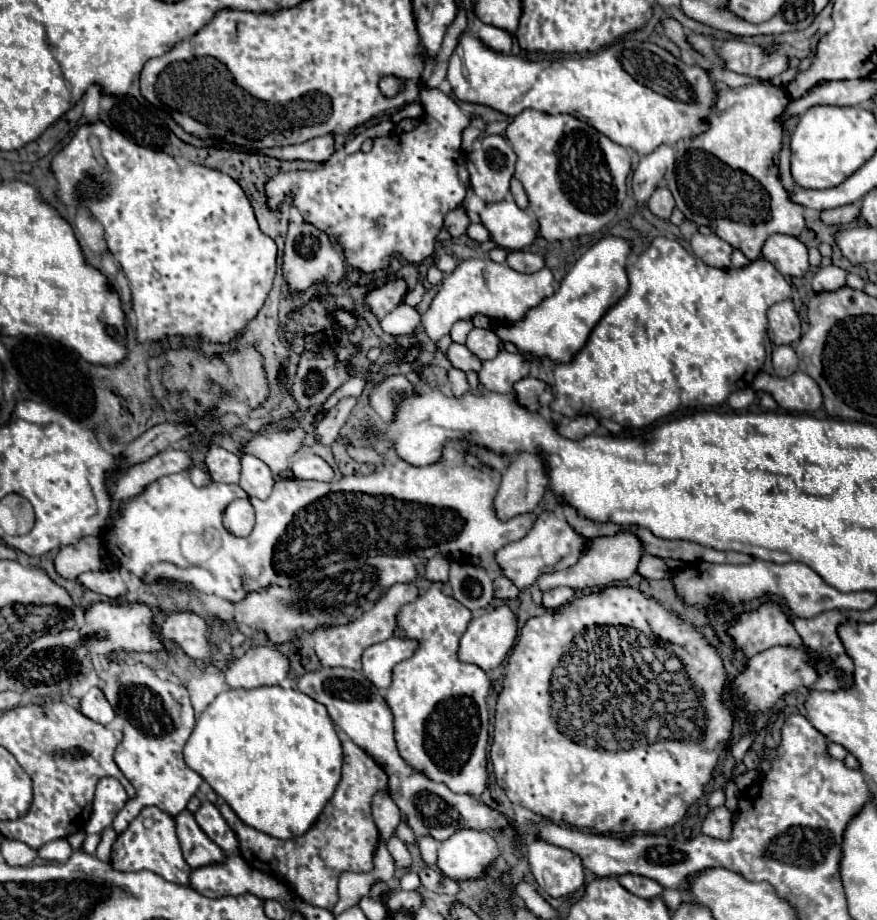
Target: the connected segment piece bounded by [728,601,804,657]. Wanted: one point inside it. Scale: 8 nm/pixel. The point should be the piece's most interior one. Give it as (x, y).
(758, 630)

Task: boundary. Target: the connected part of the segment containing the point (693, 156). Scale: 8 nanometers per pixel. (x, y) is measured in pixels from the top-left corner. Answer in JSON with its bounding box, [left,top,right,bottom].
[668,85,804,261]

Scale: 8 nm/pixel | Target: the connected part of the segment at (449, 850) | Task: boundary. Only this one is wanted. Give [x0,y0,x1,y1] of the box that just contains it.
[438,829,500,881]

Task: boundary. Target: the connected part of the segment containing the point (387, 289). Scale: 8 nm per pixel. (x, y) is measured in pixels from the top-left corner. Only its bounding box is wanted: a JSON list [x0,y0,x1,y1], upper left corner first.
[364,279,408,319]

